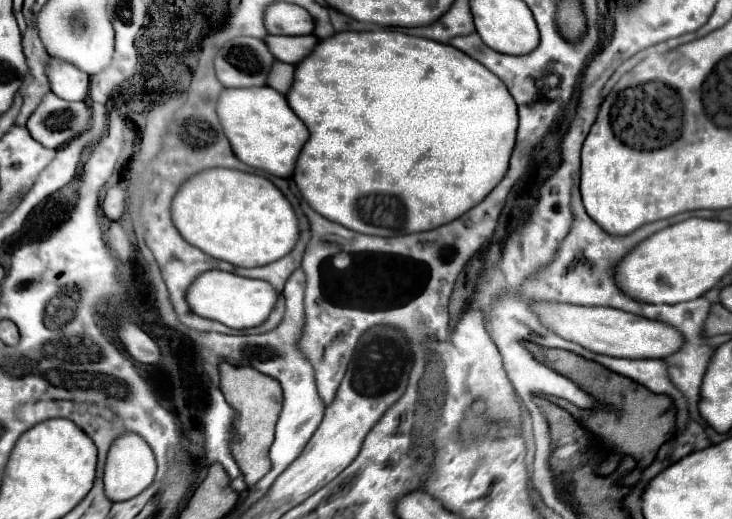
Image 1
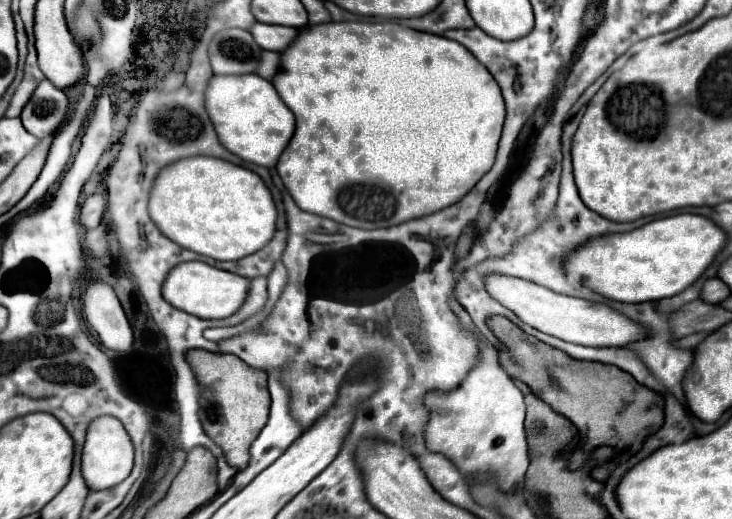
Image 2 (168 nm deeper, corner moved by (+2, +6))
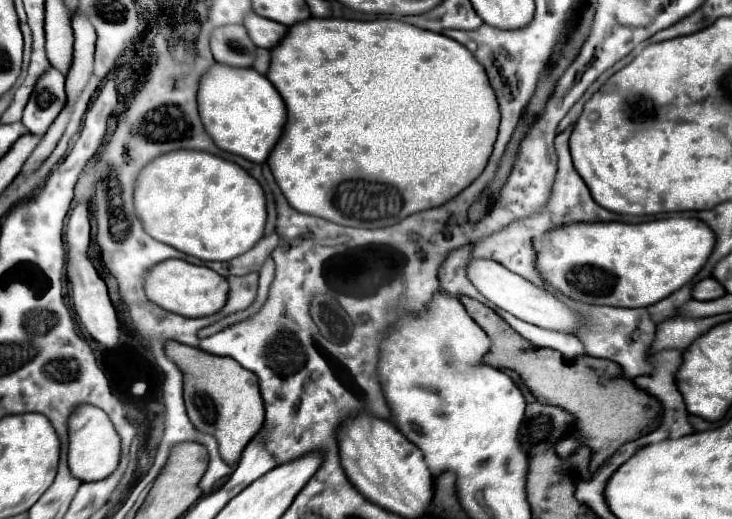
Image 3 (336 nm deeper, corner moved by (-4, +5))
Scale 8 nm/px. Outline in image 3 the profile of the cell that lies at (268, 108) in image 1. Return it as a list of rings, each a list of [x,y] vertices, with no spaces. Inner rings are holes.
[[[213,64],[201,78],[197,102],[199,116],[205,122],[205,130],[209,130],[213,142],[221,150],[243,156],[255,164],[263,164],[269,158],[273,144],[279,142],[285,130],[287,110],[283,98],[277,94],[273,84],[253,68],[241,70]]]

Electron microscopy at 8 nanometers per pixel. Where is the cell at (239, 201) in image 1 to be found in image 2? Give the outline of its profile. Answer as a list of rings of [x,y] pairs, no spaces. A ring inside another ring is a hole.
[[[203,155],[163,167],[153,181],[147,211],[167,239],[217,261],[235,261],[259,251],[271,241],[277,221],[273,197],[257,173]]]

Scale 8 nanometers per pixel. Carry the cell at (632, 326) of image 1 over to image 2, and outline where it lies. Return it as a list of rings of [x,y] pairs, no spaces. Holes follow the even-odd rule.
[[[491,273],[491,277],[487,277],[487,293],[491,293],[491,297],[495,297],[503,307],[511,309],[523,323],[569,343],[587,347],[625,347],[627,343],[643,339],[647,333],[641,325],[613,311],[605,303],[591,303],[585,299],[559,295],[549,291],[547,287],[533,285],[531,281],[523,281],[517,277]]]

